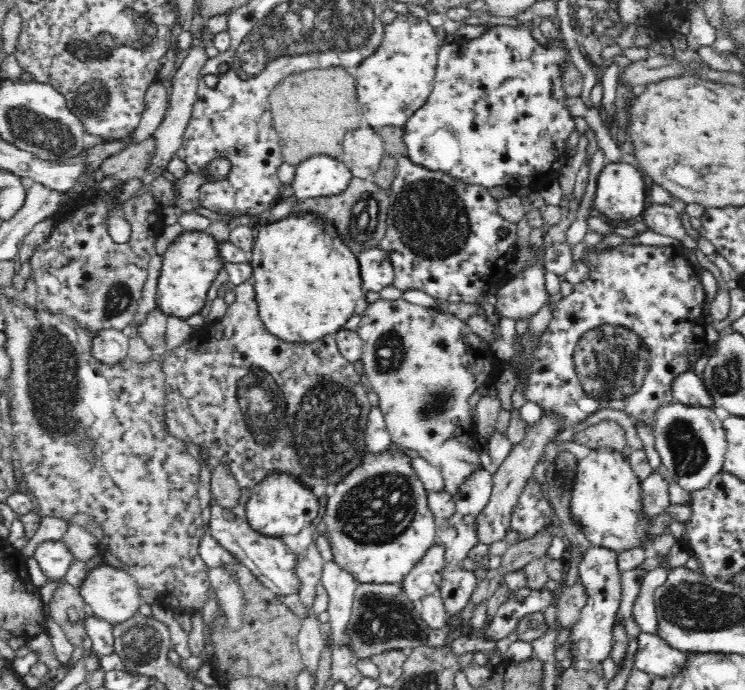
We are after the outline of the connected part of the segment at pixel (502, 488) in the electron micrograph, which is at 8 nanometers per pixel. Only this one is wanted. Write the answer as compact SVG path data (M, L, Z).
M544 414L539 422L530 426L526 437L522 442L513 446L512 451L506 456L506 459L498 470L492 474L493 488L488 504L480 510L480 514L474 518L474 526L477 542L480 544L492 544L496 540L502 540L508 534L511 526L511 516L518 497L524 490L528 480L533 474L533 469L537 466L544 448L548 442L555 442L556 436L562 432L562 428L557 425L555 416Z

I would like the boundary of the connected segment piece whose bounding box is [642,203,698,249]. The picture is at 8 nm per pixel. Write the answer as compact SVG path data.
M651 203L642 216L643 222L654 232L682 240L684 248L698 249L695 240L686 233L677 209L670 205Z

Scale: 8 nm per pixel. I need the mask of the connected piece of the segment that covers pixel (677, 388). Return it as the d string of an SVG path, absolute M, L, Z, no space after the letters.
M684 372L673 384L674 398L689 407L704 407L715 411L714 399L703 380L693 372Z

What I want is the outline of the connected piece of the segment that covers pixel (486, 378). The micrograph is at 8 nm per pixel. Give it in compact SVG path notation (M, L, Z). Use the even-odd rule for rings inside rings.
M401 298L396 300L378 299L377 301L368 304L356 332L363 340L362 358L360 358L360 361L362 362L364 373L367 375L375 394L378 395L378 406L382 413L384 413L386 427L388 427L388 431L390 431L394 445L403 450L417 451L423 460L426 460L434 467L440 468L445 483L444 490L450 494L458 492L460 482L462 482L464 478L468 478L470 472L473 472L479 465L481 465L479 457L476 455L474 449L476 438L480 434L476 430L476 424L472 419L470 406L468 405L468 398L474 394L475 389L482 390L484 386L490 386L493 378L495 378L496 374L500 371L500 361L492 356L489 346L478 335L472 332L468 323L458 319L456 313L445 312L443 308L438 307L426 308L425 306L407 302Z

